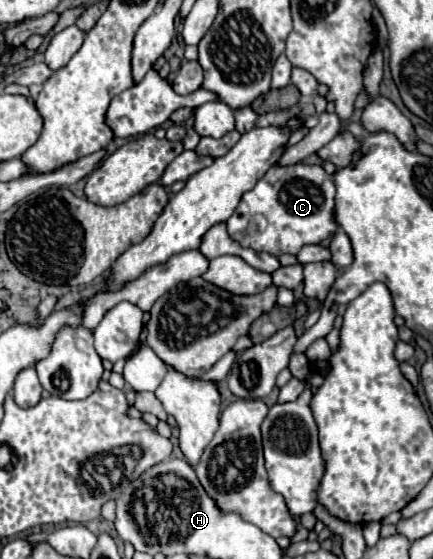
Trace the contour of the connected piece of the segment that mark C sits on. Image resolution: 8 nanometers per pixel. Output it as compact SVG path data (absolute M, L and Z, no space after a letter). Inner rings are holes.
M297 163L291 167L271 167L255 189L241 197L235 213L227 219L227 229L243 247L265 251L275 257L281 253L295 255L301 245L321 243L339 229L333 217L333 197L335 185L319 165Z

